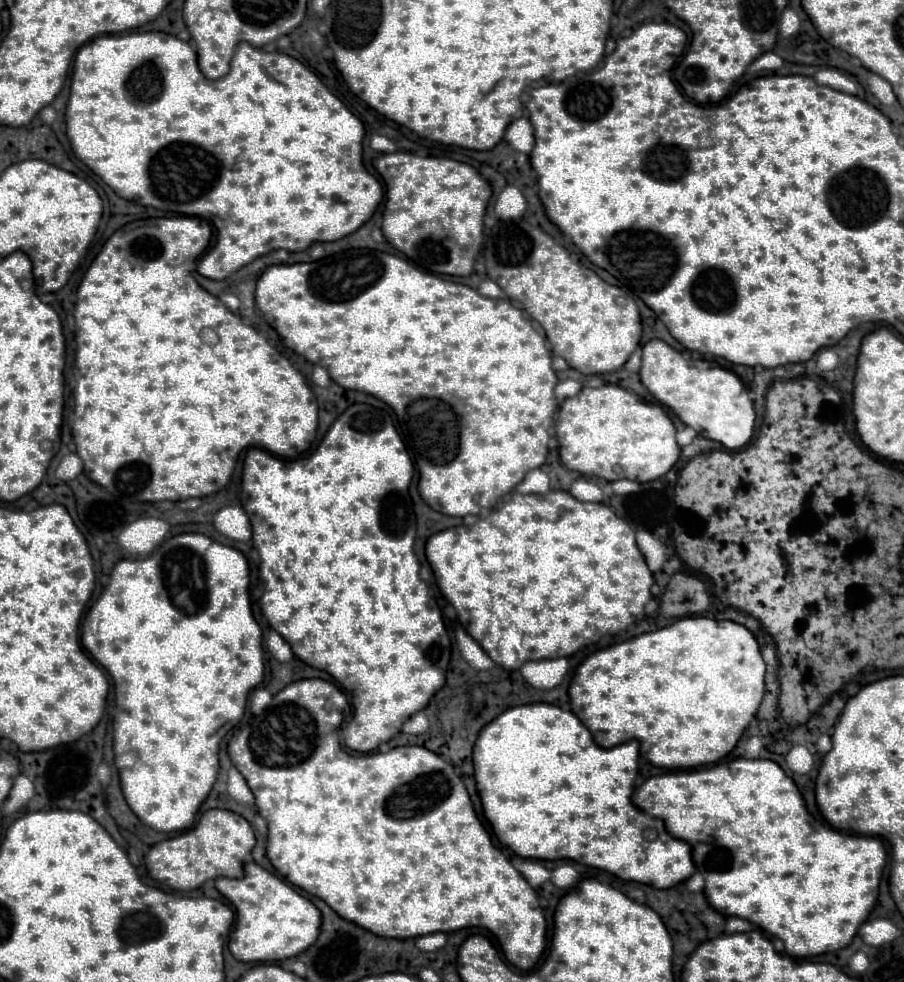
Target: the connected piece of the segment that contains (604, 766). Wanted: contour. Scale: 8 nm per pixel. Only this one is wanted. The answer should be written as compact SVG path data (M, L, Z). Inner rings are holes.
M530 703L504 711L476 739L474 773L486 819L500 843L520 857L548 861L572 859L604 869L624 881L636 881L656 889L674 887L694 873L690 843L674 839L656 819L632 803L638 773L638 741L602 749L572 711L550 703Z

